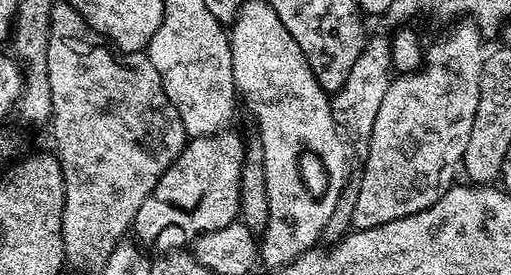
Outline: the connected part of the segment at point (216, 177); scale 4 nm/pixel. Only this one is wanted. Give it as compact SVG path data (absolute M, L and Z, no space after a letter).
M223 131L211 137L190 137L182 154L158 181L134 216L137 240L154 241L165 229L187 229L190 235L216 231L239 220L241 171L245 165L246 142L243 134Z

